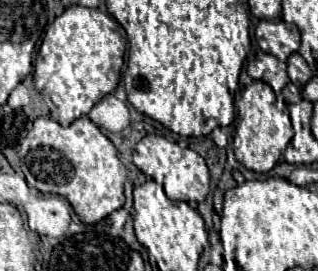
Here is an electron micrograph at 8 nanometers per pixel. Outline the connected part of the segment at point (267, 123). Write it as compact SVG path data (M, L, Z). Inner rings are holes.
M253 81L241 95L241 101L237 105L239 113L239 125L237 133L233 137L233 151L239 163L243 163L247 169L255 173L267 173L283 155L287 143L293 137L291 121L286 103L278 103L276 93L261 81Z

